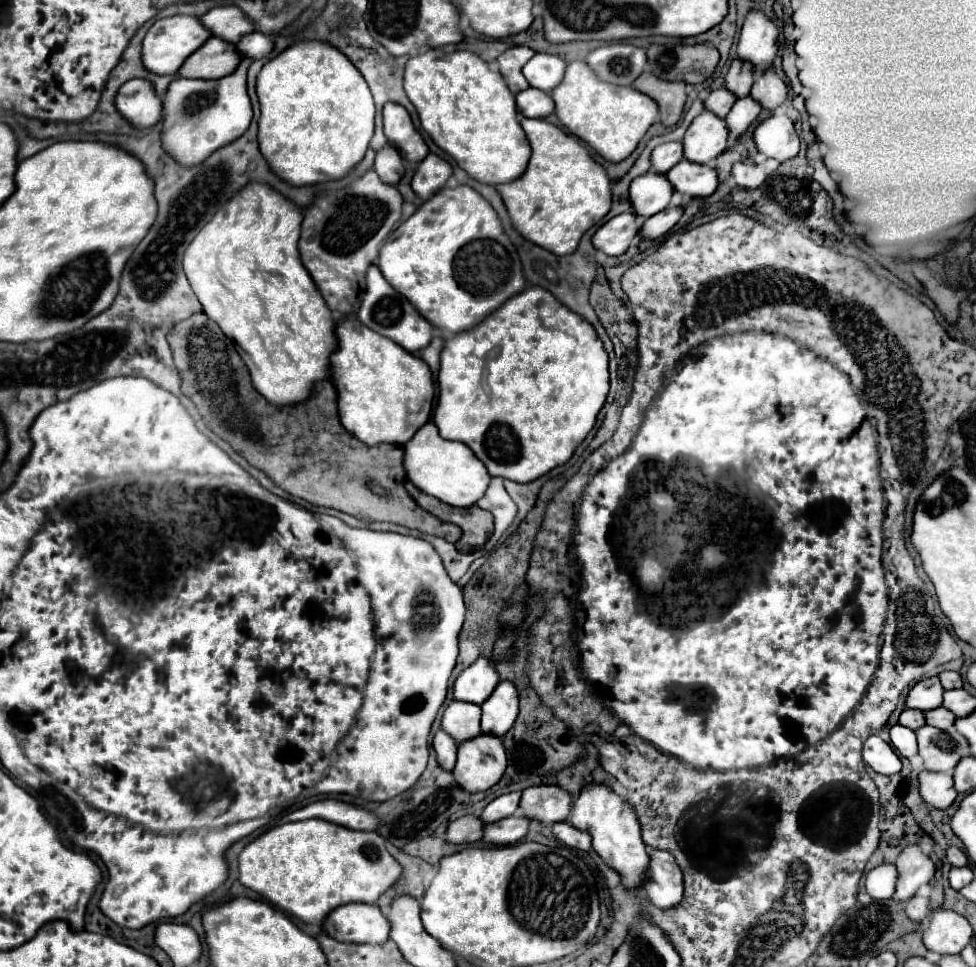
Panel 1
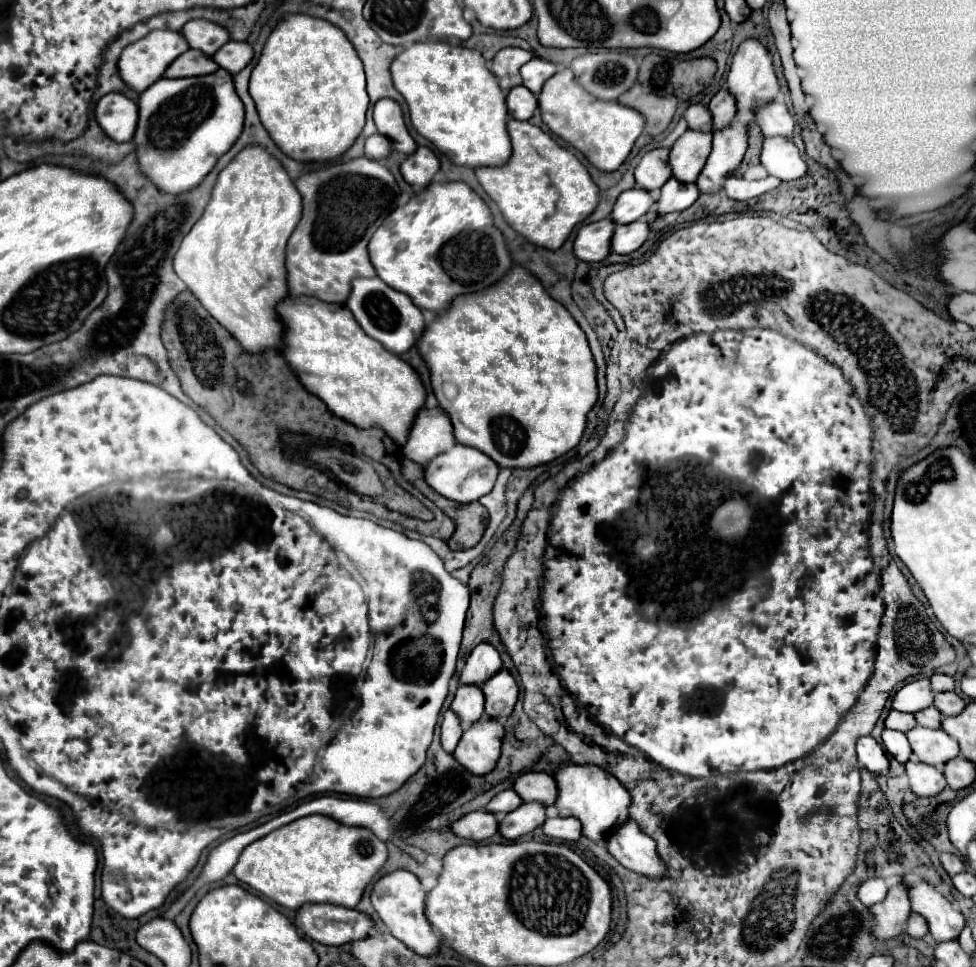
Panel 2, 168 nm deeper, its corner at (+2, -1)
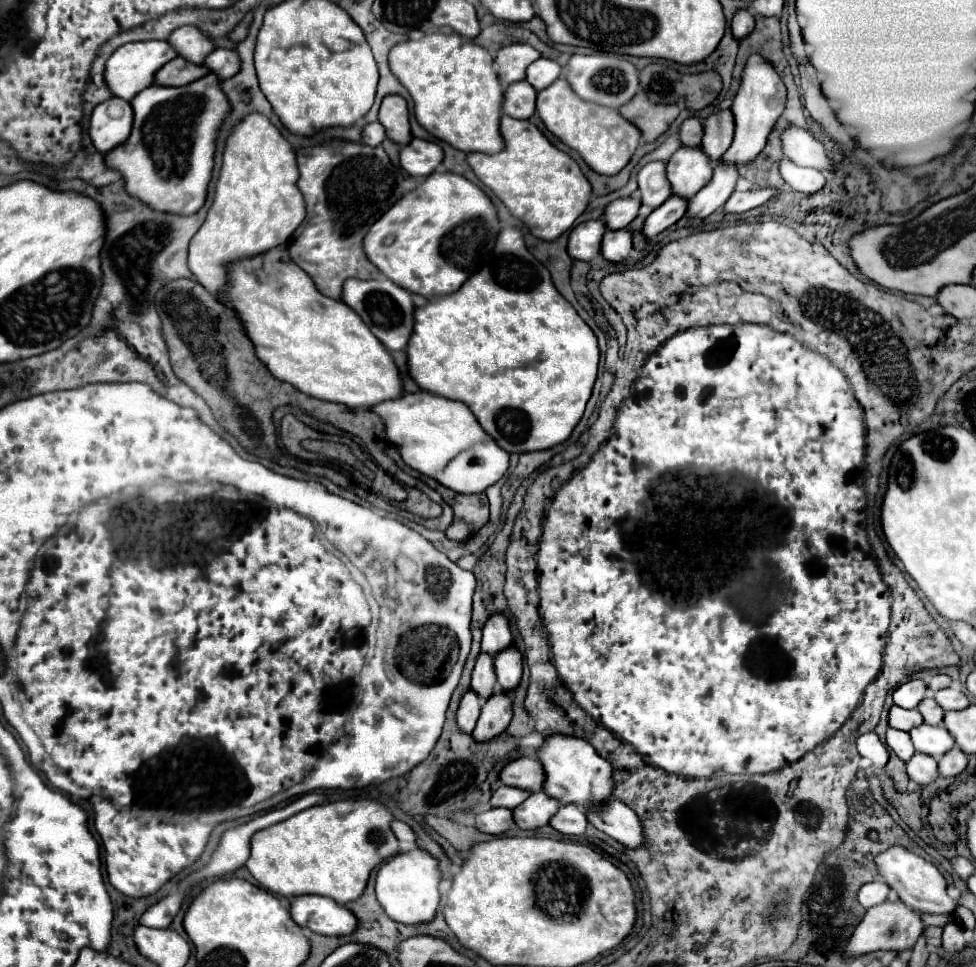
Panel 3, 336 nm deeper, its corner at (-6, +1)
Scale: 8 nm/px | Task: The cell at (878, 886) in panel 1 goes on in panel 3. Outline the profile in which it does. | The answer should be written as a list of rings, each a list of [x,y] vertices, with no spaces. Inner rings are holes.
[[[872,881],[872,883],[862,885],[862,889],[858,893],[858,901],[862,903],[864,909],[870,909],[870,907],[882,903],[888,897],[888,893],[890,893],[890,887],[886,883]]]

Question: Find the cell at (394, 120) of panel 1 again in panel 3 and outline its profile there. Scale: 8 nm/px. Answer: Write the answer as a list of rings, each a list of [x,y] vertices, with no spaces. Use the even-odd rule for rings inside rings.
[[[388,95],[388,97],[382,99],[378,119],[384,125],[386,135],[394,143],[408,145],[412,141],[412,131],[410,131],[410,121],[408,121],[408,107],[406,107],[406,101],[400,95]]]

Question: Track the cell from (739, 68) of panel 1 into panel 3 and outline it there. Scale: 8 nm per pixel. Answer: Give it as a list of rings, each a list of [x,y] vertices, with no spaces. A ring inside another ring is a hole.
[[[722,109],[718,113],[712,113],[704,121],[704,137],[702,137],[702,149],[712,157],[712,161],[718,161],[732,143],[734,133],[734,117],[730,109]]]

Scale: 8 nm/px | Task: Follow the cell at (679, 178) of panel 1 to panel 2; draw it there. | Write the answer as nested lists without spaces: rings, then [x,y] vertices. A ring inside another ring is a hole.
[[[668,179],[660,189],[660,197],[656,201],[656,213],[668,215],[688,209],[698,199],[698,189],[694,183],[680,183],[678,179]]]

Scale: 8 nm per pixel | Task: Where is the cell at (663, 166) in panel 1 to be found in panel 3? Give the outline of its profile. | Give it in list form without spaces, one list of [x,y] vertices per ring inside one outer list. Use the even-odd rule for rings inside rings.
[[[650,161],[638,171],[638,189],[644,205],[660,207],[670,195],[672,185],[666,179],[666,163],[664,161]]]

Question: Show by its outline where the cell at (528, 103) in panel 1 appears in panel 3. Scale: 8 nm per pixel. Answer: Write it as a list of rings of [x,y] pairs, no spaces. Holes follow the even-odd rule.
[[[528,81],[508,85],[504,95],[504,113],[514,119],[528,119],[536,111],[536,89]]]

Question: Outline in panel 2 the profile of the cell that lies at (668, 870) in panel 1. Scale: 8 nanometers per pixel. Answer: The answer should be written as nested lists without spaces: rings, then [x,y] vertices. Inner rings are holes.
[[[628,819],[606,837],[608,851],[628,869],[646,877],[660,879],[664,875],[664,863],[656,853],[656,843],[640,831],[638,823]]]

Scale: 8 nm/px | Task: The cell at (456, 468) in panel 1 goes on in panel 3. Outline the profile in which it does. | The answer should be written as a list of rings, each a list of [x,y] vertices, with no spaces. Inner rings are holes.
[[[404,393],[396,401],[374,405],[372,411],[384,419],[386,435],[398,445],[408,467],[436,479],[456,493],[484,493],[508,471],[508,453],[484,433],[472,411],[460,401],[432,393]]]

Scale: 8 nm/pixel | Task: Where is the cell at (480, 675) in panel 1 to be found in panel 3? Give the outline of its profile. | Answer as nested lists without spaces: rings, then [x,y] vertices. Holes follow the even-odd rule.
[[[492,615],[488,619],[488,625],[484,625],[482,635],[482,653],[496,655],[498,651],[504,651],[512,643],[510,635],[510,623],[504,615]]]

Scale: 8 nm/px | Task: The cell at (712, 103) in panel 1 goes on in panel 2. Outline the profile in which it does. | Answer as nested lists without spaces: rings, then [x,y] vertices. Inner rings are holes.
[[[700,103],[690,105],[690,107],[686,109],[686,113],[684,113],[684,119],[688,121],[688,129],[692,129],[692,131],[702,131],[702,133],[712,131],[712,115],[710,115],[710,111],[708,111],[704,105],[700,105]]]

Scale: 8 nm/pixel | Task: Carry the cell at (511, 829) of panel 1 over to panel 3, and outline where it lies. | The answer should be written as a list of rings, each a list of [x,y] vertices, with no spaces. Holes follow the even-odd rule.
[[[544,791],[532,793],[524,805],[518,805],[514,809],[514,823],[520,829],[538,829],[542,825],[548,825],[550,817],[560,809],[558,801],[552,801]]]

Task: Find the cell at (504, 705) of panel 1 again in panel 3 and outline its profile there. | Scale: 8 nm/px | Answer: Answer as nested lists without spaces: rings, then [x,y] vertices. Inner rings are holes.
[[[508,647],[494,657],[498,691],[512,695],[522,679],[522,655],[516,647]]]

